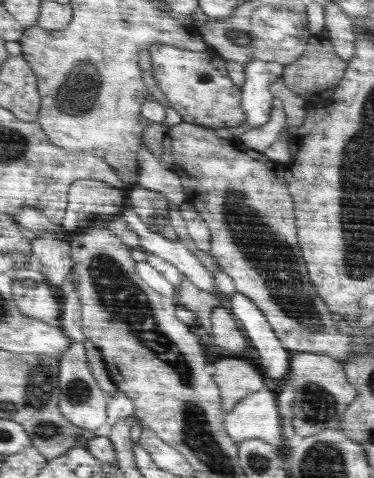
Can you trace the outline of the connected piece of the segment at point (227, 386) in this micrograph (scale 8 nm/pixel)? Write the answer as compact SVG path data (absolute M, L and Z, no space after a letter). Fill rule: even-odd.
M222 359L215 363L213 375L222 391L223 409L232 411L243 397L250 396L264 387L262 375L242 359Z

